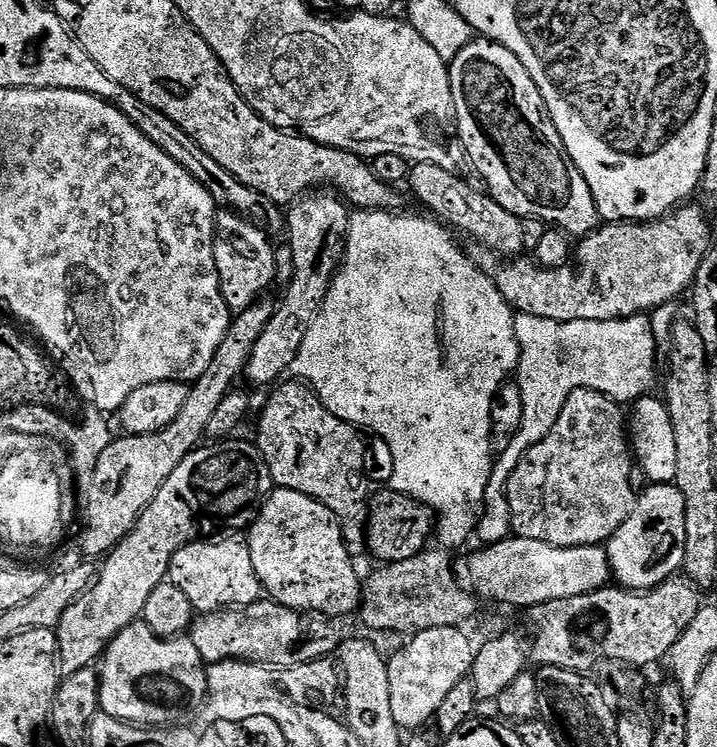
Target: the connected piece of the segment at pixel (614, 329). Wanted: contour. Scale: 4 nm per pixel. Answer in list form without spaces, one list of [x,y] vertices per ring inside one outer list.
[[[647,315],[631,316],[625,320],[575,320],[574,322],[554,322],[550,318],[534,318],[533,316],[516,316],[514,330],[520,347],[520,365],[514,373],[514,382],[522,390],[522,426],[518,434],[514,434],[514,442],[506,446],[495,457],[490,474],[490,482],[486,482],[484,507],[480,519],[476,522],[475,539],[481,545],[497,544],[513,535],[512,519],[510,518],[510,502],[508,501],[508,483],[510,474],[518,462],[550,430],[554,430],[554,422],[558,422],[558,414],[562,406],[566,406],[566,398],[574,394],[574,390],[594,390],[609,396],[621,406],[631,405],[641,397],[647,397],[653,390],[652,383],[656,380],[656,351],[658,345],[652,333],[652,321]]]

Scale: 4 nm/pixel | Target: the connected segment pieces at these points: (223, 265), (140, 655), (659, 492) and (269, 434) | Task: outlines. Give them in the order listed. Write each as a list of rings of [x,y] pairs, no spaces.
[[[227,210],[217,211],[214,262],[218,266],[220,293],[233,313],[241,312],[265,295],[276,278],[276,249],[273,241],[245,217]]]
[[[143,619],[126,626],[109,642],[98,673],[99,711],[124,724],[148,724],[149,729],[176,726],[203,708],[208,696],[208,668],[191,635],[165,638],[154,634]]]
[[[653,483],[645,488],[633,504],[626,522],[618,526],[618,530],[609,538],[606,547],[615,583],[631,591],[647,592],[648,589],[657,588],[662,582],[677,575],[684,567],[686,554],[686,502],[675,483]]]
[[[288,378],[277,383],[271,392],[272,397],[265,402],[264,409],[260,412],[260,421],[256,424],[254,443],[270,470],[273,485],[276,488],[298,490],[298,494],[306,494],[322,502],[322,506],[329,508],[338,518],[346,542],[346,550],[353,558],[360,558],[360,555],[365,555],[366,552],[366,529],[370,503],[370,491],[368,492],[367,486],[364,485],[363,438],[365,437],[361,429],[342,422],[342,418],[330,414],[330,410],[326,410],[319,396],[307,384],[295,378]]]

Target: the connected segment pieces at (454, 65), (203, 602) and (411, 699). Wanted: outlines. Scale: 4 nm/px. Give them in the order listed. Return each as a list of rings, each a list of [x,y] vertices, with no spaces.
[[[474,38],[450,61],[450,90],[452,91],[452,112],[456,116],[456,132],[460,135],[460,144],[472,163],[472,168],[484,179],[483,187],[487,195],[498,202],[510,214],[521,218],[542,220],[545,225],[559,228],[572,238],[589,236],[600,227],[600,211],[596,209],[594,194],[586,186],[586,178],[574,166],[574,162],[564,149],[562,138],[548,113],[546,102],[526,66],[518,62],[506,46],[492,40]]]
[[[201,538],[193,544],[182,546],[178,554],[170,558],[168,580],[186,598],[190,598],[197,613],[223,612],[226,608],[244,609],[261,599],[260,579],[254,574],[254,562],[250,562],[247,539],[207,540]]]
[[[435,628],[425,632],[417,632],[407,641],[405,648],[397,650],[388,660],[388,677],[390,678],[390,710],[394,714],[394,722],[402,730],[420,730],[424,724],[433,719],[438,706],[449,696],[450,690],[463,680],[469,679],[474,655],[474,644],[460,628]]]

